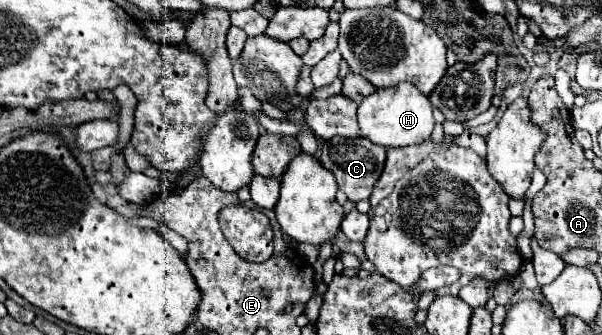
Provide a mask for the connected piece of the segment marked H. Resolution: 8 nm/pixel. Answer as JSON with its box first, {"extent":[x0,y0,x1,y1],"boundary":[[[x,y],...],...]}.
{"extent":[358,81,434,147],"boundary":[[[404,81],[396,87],[384,87],[376,89],[374,93],[366,95],[364,101],[358,105],[358,123],[362,137],[374,141],[382,147],[406,147],[406,145],[418,145],[426,139],[430,139],[434,117],[432,117],[432,105],[426,95],[422,95],[412,83]]]}

